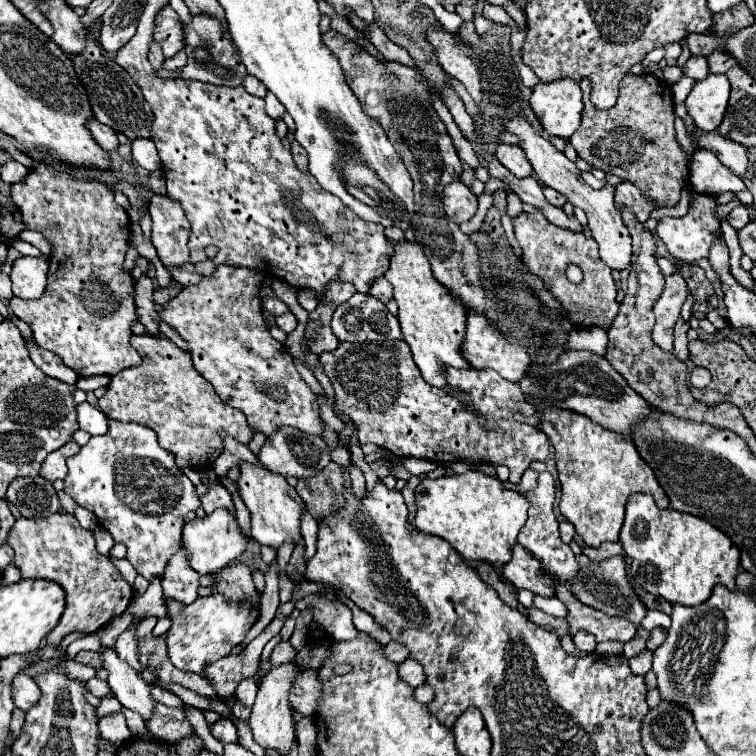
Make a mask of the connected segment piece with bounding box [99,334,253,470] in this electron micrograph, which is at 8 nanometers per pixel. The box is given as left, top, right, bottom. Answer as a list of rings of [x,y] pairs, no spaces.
[[[131,336],[131,344],[141,354],[143,362],[135,368],[127,368],[111,378],[107,392],[99,398],[99,408],[107,418],[121,422],[135,422],[157,432],[159,444],[175,456],[177,468],[203,470],[223,452],[223,436],[229,434],[237,442],[249,444],[253,430],[247,424],[243,412],[223,404],[213,386],[193,368],[193,360],[187,350],[177,348],[163,336]]]

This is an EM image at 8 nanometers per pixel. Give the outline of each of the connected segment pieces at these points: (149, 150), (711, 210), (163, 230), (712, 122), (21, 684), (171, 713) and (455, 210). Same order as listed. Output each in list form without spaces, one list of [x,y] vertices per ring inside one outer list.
[[[119,134],[119,142],[121,142],[121,144],[131,144],[133,160],[135,160],[141,168],[145,168],[145,170],[149,170],[149,172],[161,168],[161,160],[159,160],[159,154],[157,154],[157,148],[155,148],[153,140],[149,140],[149,138],[129,140],[127,136]]]
[[[689,190],[689,212],[681,218],[667,216],[667,218],[659,220],[655,232],[659,234],[659,238],[663,240],[663,244],[667,246],[667,250],[671,252],[673,258],[687,262],[687,264],[695,264],[695,262],[709,256],[709,250],[717,240],[723,240],[721,224],[719,224],[719,218],[715,214],[715,206],[717,204],[711,196],[697,194],[697,192]]]
[[[153,194],[149,200],[149,214],[153,218],[153,236],[151,242],[157,248],[157,254],[161,258],[161,262],[167,268],[183,268],[189,262],[189,236],[191,236],[191,224],[181,208],[181,204],[169,196],[163,194]]]
[[[709,74],[705,80],[695,82],[685,106],[699,130],[711,132],[721,124],[729,90],[729,80],[723,74]]]
[[[27,674],[15,676],[11,686],[13,686],[13,702],[15,702],[17,708],[27,712],[31,706],[37,704],[37,700],[41,696],[41,690],[31,676],[27,676]]]
[[[155,702],[153,714],[145,720],[145,724],[147,730],[159,740],[179,740],[179,736],[191,732],[191,724],[181,708],[167,708],[159,702]]]
[[[455,180],[443,190],[443,208],[453,222],[467,222],[477,212],[477,196],[461,180]]]

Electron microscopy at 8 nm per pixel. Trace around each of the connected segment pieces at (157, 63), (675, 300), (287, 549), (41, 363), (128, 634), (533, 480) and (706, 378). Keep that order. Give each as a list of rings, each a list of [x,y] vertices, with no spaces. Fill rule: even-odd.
[[[153,42],[153,44],[151,44],[151,48],[149,48],[149,62],[151,62],[151,66],[153,66],[153,70],[155,70],[155,72],[159,72],[159,70],[163,68],[163,60],[165,60],[165,56],[163,56],[163,52],[161,52],[159,44],[157,44],[157,42]]]
[[[675,264],[675,272],[665,276],[665,288],[661,296],[653,304],[653,314],[657,316],[657,324],[653,328],[653,340],[663,350],[671,350],[673,328],[681,318],[681,306],[689,296],[689,286],[681,276],[681,264]]]
[[[291,542],[283,544],[283,548],[277,550],[277,570],[279,570],[281,574],[285,574],[285,568],[287,568],[287,562],[289,562],[289,558],[291,558],[291,552],[293,552],[293,544],[291,544]]]
[[[27,344],[27,348],[29,348],[29,354],[31,354],[31,360],[33,360],[47,376],[57,378],[57,380],[61,380],[61,382],[65,382],[65,384],[71,384],[71,386],[77,384],[77,378],[79,378],[79,376],[77,376],[71,368],[67,368],[65,364],[61,364],[61,360],[59,360],[53,352],[47,352],[47,350],[39,348],[37,344]]]
[[[135,616],[131,628],[127,628],[127,630],[117,638],[117,644],[115,644],[115,648],[119,650],[119,656],[123,656],[123,660],[127,660],[127,664],[129,664],[131,668],[135,668],[135,670],[141,668],[139,656],[137,656],[137,638],[135,638],[135,630],[137,630],[137,626],[139,626],[143,620],[145,620],[143,616]]]
[[[527,470],[527,472],[523,474],[523,478],[521,478],[517,490],[519,490],[519,492],[529,492],[529,490],[537,488],[537,478],[539,478],[539,472],[535,472],[535,470]]]
[[[693,370],[693,374],[689,376],[689,382],[695,388],[705,388],[711,382],[711,374],[707,370]]]

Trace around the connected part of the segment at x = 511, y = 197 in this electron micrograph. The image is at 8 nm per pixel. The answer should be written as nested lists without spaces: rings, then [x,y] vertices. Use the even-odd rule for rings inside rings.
[[[506,190],[507,194],[507,213],[511,218],[523,212],[523,203],[520,198],[511,190]]]

